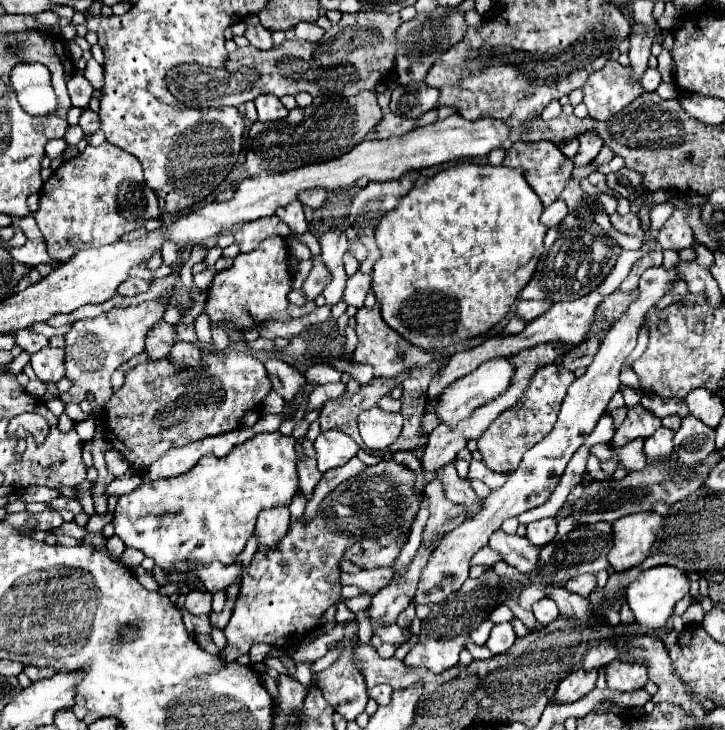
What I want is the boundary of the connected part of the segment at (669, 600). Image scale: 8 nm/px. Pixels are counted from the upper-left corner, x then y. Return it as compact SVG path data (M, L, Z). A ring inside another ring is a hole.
M655 566L655 568L641 572L639 578L633 584L629 584L627 602L629 602L629 608L633 610L635 622L639 626L657 630L657 628L663 628L667 624L667 620L671 618L671 614L675 610L675 604L687 592L689 592L689 580L687 580L683 570L673 568L673 566Z

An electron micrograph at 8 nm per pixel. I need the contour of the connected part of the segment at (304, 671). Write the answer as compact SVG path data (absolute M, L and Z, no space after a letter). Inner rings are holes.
M297 663L294 678L304 686L309 686L312 679L311 664Z

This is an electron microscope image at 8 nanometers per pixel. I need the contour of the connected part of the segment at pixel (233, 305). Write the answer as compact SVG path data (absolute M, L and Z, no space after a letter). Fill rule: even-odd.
M271 236L259 244L257 250L239 254L231 268L217 272L209 286L209 300L207 300L207 314L211 316L211 324L217 324L225 318L229 330L235 328L255 328L263 320L269 318L285 318L287 308L287 294L293 276L287 268L287 244L281 236Z

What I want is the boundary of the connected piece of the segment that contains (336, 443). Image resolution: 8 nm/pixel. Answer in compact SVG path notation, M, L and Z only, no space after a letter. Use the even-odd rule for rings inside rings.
M337 430L321 432L313 446L317 450L317 468L321 474L349 462L359 450L351 436L345 436L343 432Z

